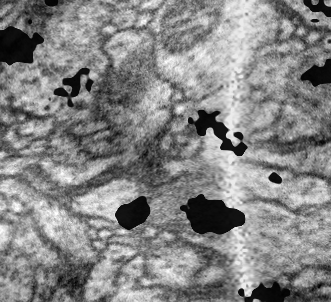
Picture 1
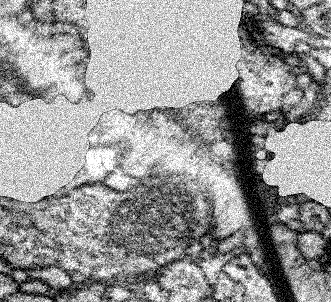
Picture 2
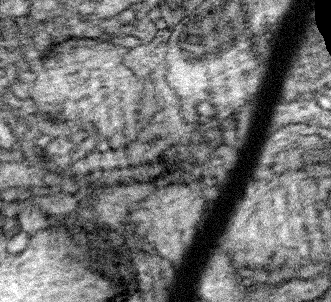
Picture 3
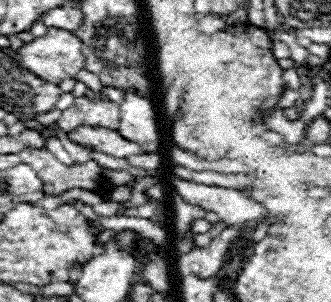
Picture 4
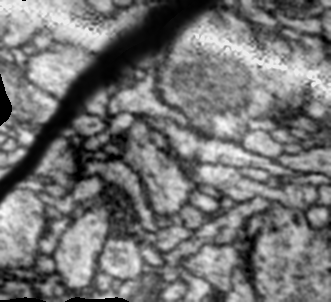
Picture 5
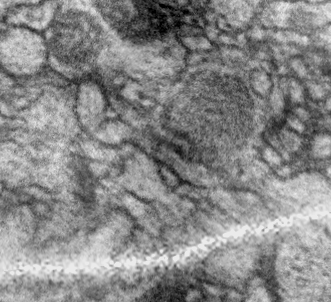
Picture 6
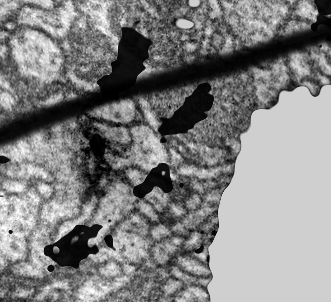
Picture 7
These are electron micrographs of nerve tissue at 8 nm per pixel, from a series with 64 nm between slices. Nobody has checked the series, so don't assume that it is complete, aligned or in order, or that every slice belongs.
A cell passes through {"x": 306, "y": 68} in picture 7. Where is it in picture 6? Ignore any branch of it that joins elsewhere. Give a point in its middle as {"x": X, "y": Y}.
{"x": 297, "y": 95}

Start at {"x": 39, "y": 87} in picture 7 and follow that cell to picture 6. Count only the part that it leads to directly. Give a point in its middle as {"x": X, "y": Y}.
{"x": 21, "y": 52}

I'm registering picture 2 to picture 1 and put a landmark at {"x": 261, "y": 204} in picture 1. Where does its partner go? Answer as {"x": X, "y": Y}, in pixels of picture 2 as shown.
{"x": 99, "y": 189}

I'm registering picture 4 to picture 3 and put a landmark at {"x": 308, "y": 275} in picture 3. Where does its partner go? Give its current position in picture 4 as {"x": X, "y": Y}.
{"x": 16, "y": 288}

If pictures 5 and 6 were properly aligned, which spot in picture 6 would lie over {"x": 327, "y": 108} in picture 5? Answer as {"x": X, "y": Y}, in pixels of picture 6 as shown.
{"x": 308, "y": 124}

